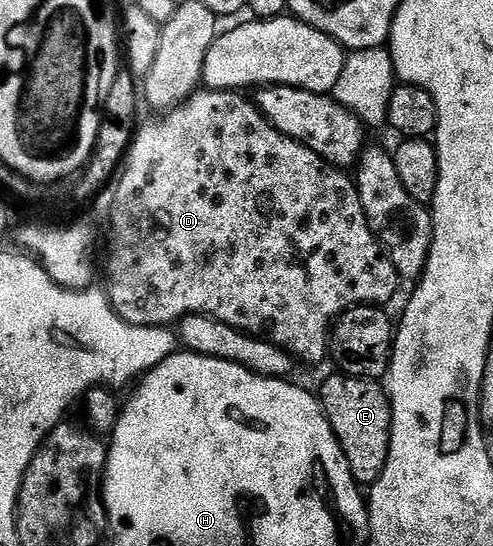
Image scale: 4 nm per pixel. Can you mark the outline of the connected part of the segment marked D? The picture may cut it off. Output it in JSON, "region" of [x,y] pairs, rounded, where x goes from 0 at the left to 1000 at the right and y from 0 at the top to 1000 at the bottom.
{"region":[[[398,167],[394,176],[385,176],[373,190],[361,198],[347,200],[316,227],[298,227],[280,236],[278,247],[268,262],[266,277],[260,278],[254,295],[254,306],[247,310],[245,321],[239,324],[237,339],[241,346],[233,352],[233,368],[225,374],[225,463],[217,469],[217,520],[213,518],[213,533],[217,544],[225,549],[225,559],[233,573],[241,577],[258,593],[270,597],[294,597],[296,601],[335,601],[341,597],[361,595],[365,586],[373,586],[377,579],[422,579],[440,590],[456,590],[456,597],[477,601],[483,608],[497,608],[503,615],[523,615],[529,623],[542,623],[554,634],[562,634],[570,641],[578,641],[609,668],[615,667],[647,667],[667,652],[667,625],[671,621],[671,603],[682,586],[696,573],[712,564],[730,560],[785,560],[785,555],[801,542],[801,533],[813,526],[813,515],[805,495],[793,484],[793,474],[783,460],[769,447],[767,436],[757,429],[757,421],[744,405],[740,385],[732,377],[732,363],[728,348],[720,341],[718,328],[698,310],[680,306],[677,300],[663,300],[643,282],[635,282],[635,275],[627,275],[615,264],[606,264],[594,253],[586,253],[578,245],[570,245],[558,233],[527,209],[525,200],[517,196],[507,181],[501,183],[499,174],[487,172],[483,167]]]}

